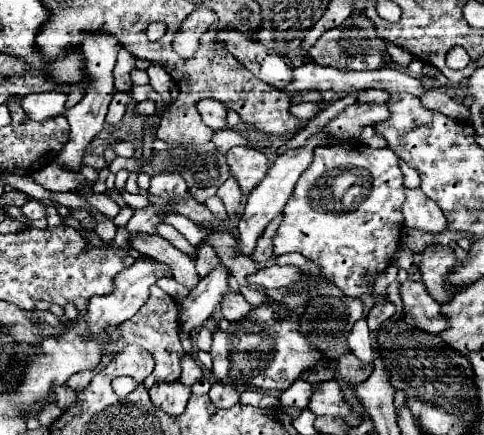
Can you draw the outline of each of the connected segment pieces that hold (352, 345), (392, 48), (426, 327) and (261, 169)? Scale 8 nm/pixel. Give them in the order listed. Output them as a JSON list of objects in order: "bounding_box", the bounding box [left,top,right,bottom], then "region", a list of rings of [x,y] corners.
[{"bounding_box":[349,319,373,363],"region":[[[359,319],[357,325],[353,325],[353,331],[349,335],[349,351],[357,355],[365,363],[373,363],[373,349],[371,349],[371,337],[367,329],[367,319]]]},{"bounding_box":[385,43,413,65],"region":[[[387,43],[385,45],[385,53],[391,57],[391,61],[395,61],[397,65],[409,65],[413,61],[413,55],[407,49],[401,49],[399,45]]]},{"bounding_box":[399,279,447,333],"region":[[[407,279],[405,283],[401,283],[399,287],[399,295],[403,301],[403,309],[405,309],[405,323],[409,327],[421,329],[425,333],[441,333],[441,329],[445,329],[447,321],[445,317],[441,317],[439,313],[439,303],[433,301],[433,297],[429,297],[429,293],[425,293],[425,287],[421,285],[421,281],[411,281]]]},{"bounding_box":[227,147,271,195],"region":[[[233,147],[227,151],[227,163],[243,195],[249,195],[251,189],[255,189],[255,185],[267,175],[271,159],[251,147]]]}]

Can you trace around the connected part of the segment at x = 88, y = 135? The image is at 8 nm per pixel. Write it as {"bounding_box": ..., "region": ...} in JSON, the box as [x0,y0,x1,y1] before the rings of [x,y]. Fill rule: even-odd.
{"bounding_box":[57,33,119,173],"region":[[[89,33],[81,51],[83,51],[83,57],[85,57],[85,73],[89,77],[87,93],[85,93],[85,97],[75,107],[71,107],[71,109],[65,111],[65,117],[67,117],[69,125],[71,125],[71,135],[69,135],[67,145],[63,147],[63,151],[57,157],[57,163],[65,165],[65,169],[69,169],[71,173],[77,173],[77,167],[83,161],[85,147],[103,129],[107,107],[109,107],[111,97],[115,93],[115,87],[113,87],[113,67],[115,67],[115,61],[117,61],[119,45],[113,41],[113,37],[101,37],[101,33]]]}

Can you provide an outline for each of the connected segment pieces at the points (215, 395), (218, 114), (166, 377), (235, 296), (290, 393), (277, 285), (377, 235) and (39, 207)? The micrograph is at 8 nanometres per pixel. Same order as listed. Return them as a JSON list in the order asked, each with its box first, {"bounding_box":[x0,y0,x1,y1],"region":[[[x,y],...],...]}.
[{"bounding_box":[209,381,239,409],"region":[[[215,381],[209,389],[209,399],[215,407],[221,407],[221,409],[229,409],[233,407],[235,403],[239,403],[239,393],[231,387],[231,385],[225,385],[221,381]]]},{"bounding_box":[197,99,227,131],"region":[[[205,99],[205,101],[199,101],[197,105],[199,105],[199,113],[203,117],[203,123],[207,127],[211,127],[213,131],[227,129],[227,109],[223,103],[213,101],[213,99]]]},{"bounding_box":[147,355,181,387],"region":[[[157,355],[155,357],[155,369],[153,369],[153,373],[149,375],[149,379],[147,379],[147,387],[151,387],[155,381],[175,381],[177,377],[179,377],[179,373],[181,373],[181,367],[179,367],[179,363],[181,363],[181,359],[177,359],[175,355]]]},{"bounding_box":[221,289,251,321],"region":[[[227,289],[227,293],[221,299],[221,313],[227,321],[239,321],[241,317],[245,317],[245,313],[249,313],[249,309],[251,305],[239,291]]]},{"bounding_box":[279,379,317,409],"region":[[[297,379],[287,391],[281,393],[279,399],[281,399],[283,405],[295,405],[295,407],[305,409],[309,405],[311,393],[315,391],[315,385],[317,383],[311,383],[311,381],[305,381],[305,379]]]},{"bounding_box":[247,265,301,289],"region":[[[273,265],[273,267],[263,267],[257,273],[249,275],[247,283],[253,287],[263,287],[263,289],[281,289],[299,279],[301,279],[301,271],[297,267]]]},{"bounding_box":[273,145,403,317],"region":[[[345,145],[315,149],[313,163],[299,177],[285,205],[283,223],[273,237],[275,255],[301,253],[315,263],[325,263],[317,265],[321,275],[341,287],[345,295],[361,299],[367,317],[375,305],[371,299],[375,279],[391,265],[399,245],[403,201],[403,175],[391,149],[345,149]]]},{"bounding_box":[23,201,45,219],"region":[[[27,201],[23,205],[23,215],[27,219],[41,219],[45,217],[45,205],[41,201]]]}]

